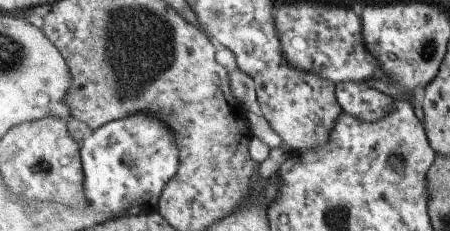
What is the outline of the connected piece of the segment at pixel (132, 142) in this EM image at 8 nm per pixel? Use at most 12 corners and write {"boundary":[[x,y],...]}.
{"boundary":[[168,108],[137,111],[81,147],[102,213],[148,215],[180,167]]}

